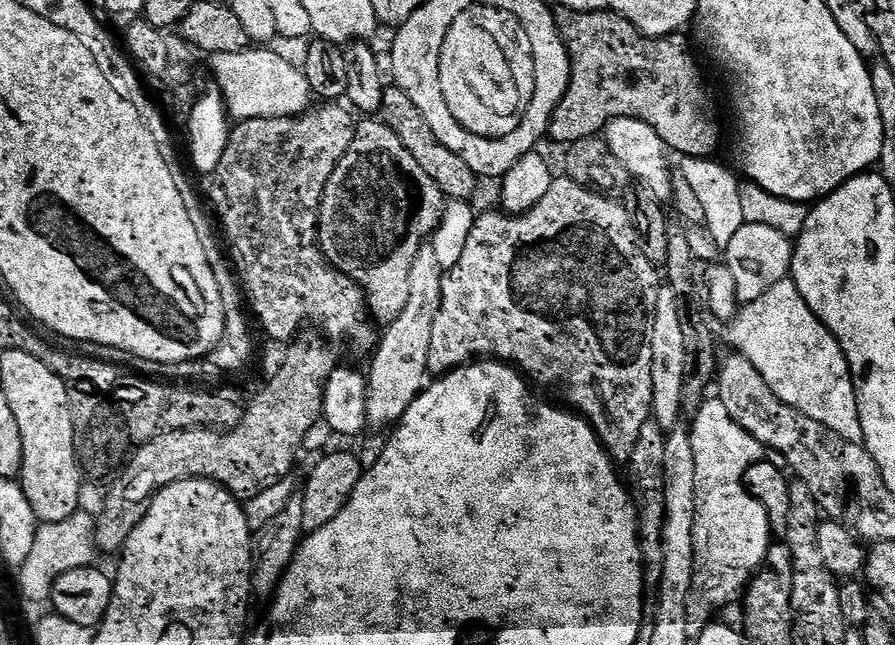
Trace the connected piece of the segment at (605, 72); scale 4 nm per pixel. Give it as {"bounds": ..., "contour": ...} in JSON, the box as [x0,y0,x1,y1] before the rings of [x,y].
{"bounds":[547,8,720,158],"contour":[[[557,8],[556,25],[570,58],[572,73],[569,88],[558,102],[547,135],[556,144],[567,146],[582,138],[603,133],[604,127],[614,118],[638,118],[658,130],[665,149],[678,152],[681,157],[712,158],[720,144],[720,124],[716,121],[716,108],[712,96],[704,85],[704,76],[696,65],[696,56],[684,34],[646,36],[626,18],[611,10],[579,12]]]}

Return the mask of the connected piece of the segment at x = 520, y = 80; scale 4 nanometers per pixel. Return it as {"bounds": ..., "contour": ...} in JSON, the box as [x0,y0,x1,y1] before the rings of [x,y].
{"bounds":[439,6,535,139],"contour":[[[479,6],[458,14],[442,46],[439,82],[446,106],[454,114],[455,120],[462,123],[470,134],[490,139],[514,134],[519,126],[520,115],[530,106],[535,90],[534,54],[530,46],[530,34],[526,34],[522,22],[518,22],[514,14],[494,10],[489,6]]]}

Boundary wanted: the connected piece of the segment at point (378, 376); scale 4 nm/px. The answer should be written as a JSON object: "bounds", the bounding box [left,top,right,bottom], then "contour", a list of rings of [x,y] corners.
{"bounds":[367,246,442,429],"contour":[[[430,246],[420,249],[418,258],[410,270],[410,296],[406,310],[392,324],[383,329],[378,343],[371,353],[372,369],[367,369],[368,422],[374,429],[395,426],[406,410],[420,397],[430,380],[430,334],[434,332],[434,318],[440,309],[442,270],[434,258]]]}

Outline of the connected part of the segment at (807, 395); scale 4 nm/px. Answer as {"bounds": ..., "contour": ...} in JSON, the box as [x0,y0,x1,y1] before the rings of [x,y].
{"bounds":[726,278,863,442],"contour":[[[791,278],[770,286],[762,298],[743,305],[733,320],[727,321],[726,328],[728,344],[732,347],[729,349],[737,356],[746,357],[786,406],[794,406],[806,418],[822,422],[822,426],[850,442],[863,441],[856,384],[842,346],[838,346],[826,325],[820,323],[814,310],[806,306],[806,298],[798,294],[798,286]]]}

